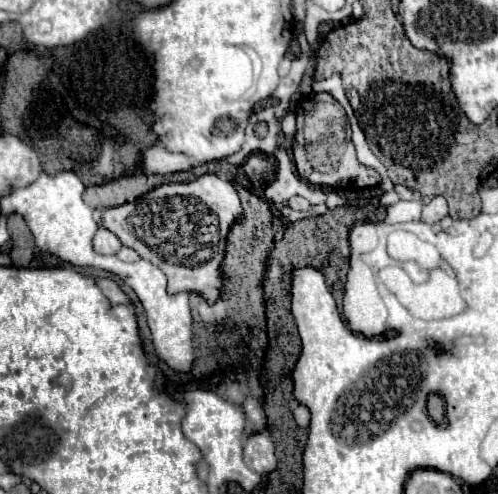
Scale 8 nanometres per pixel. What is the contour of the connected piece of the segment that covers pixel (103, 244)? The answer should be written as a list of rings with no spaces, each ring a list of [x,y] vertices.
[[[97,229],[93,239],[93,249],[101,255],[115,255],[121,249],[121,241],[107,229]]]

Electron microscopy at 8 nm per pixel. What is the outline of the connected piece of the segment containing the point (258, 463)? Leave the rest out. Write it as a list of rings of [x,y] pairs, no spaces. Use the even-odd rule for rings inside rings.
[[[267,431],[255,433],[247,439],[245,449],[243,449],[243,457],[245,457],[245,465],[249,469],[257,471],[259,475],[267,475],[277,467],[275,445],[273,445]]]

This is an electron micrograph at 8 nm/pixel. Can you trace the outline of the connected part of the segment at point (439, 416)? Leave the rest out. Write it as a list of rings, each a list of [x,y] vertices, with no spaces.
[[[431,395],[429,401],[427,401],[427,407],[429,407],[429,415],[439,423],[443,421],[443,401],[439,395]]]

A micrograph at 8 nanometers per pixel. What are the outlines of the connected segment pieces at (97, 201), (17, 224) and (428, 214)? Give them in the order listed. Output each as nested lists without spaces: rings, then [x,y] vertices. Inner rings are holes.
[[[195,167],[181,173],[171,175],[125,175],[113,181],[107,181],[103,185],[87,187],[83,193],[83,201],[93,207],[117,207],[127,201],[135,201],[137,197],[145,195],[153,187],[159,187],[163,183],[185,183],[197,179],[201,173],[205,173],[207,167]]]
[[[9,215],[7,225],[9,225],[9,235],[15,243],[15,253],[11,253],[13,265],[27,267],[33,259],[33,249],[35,249],[33,235],[31,235],[31,231],[25,225],[25,219],[21,215]]]
[[[439,195],[439,197],[435,197],[431,203],[427,203],[427,205],[423,207],[421,221],[425,221],[425,223],[435,223],[435,221],[439,221],[439,219],[447,217],[447,215],[449,215],[447,201]]]

